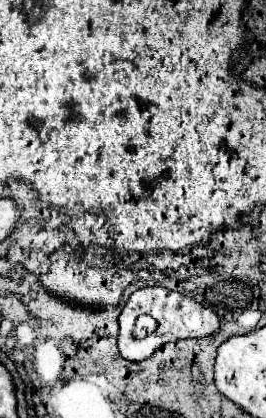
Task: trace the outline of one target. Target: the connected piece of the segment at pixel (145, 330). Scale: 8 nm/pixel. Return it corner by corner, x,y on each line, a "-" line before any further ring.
141,315
139,319
137,319
137,323
135,323
135,337
145,337
145,335
149,335
149,333
153,333
157,329
157,323
155,323
155,319
153,317
149,317
149,315

